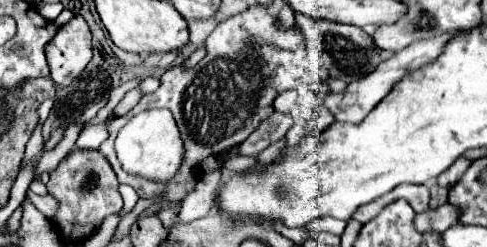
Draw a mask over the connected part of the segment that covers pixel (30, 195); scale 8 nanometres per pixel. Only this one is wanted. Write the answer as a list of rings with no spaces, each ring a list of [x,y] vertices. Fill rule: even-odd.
[[[27,191],[27,201],[31,201],[49,221],[53,219],[55,215],[55,209],[57,209],[57,201],[51,197],[51,195],[45,195],[45,197],[39,197],[35,195],[33,191]]]

